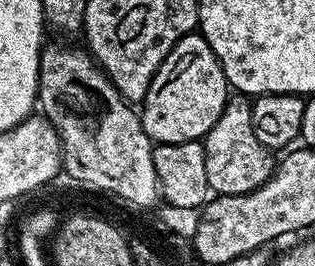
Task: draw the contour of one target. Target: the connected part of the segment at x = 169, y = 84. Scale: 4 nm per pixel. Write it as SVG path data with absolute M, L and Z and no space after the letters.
M201 32L187 33L160 63L146 97L140 102L142 126L151 142L188 143L202 141L220 118L228 100L226 76Z

